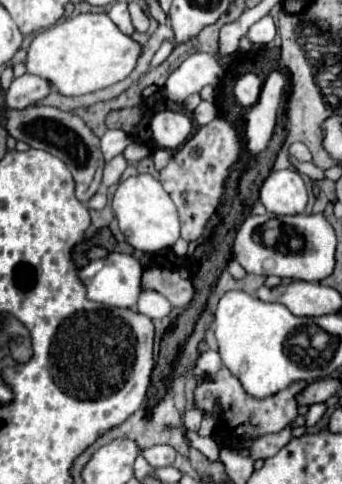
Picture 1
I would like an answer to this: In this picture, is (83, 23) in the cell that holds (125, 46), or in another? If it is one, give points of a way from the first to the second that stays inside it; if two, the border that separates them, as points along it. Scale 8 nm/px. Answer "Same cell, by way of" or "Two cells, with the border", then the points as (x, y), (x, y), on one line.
Same cell, by way of (101, 41)

